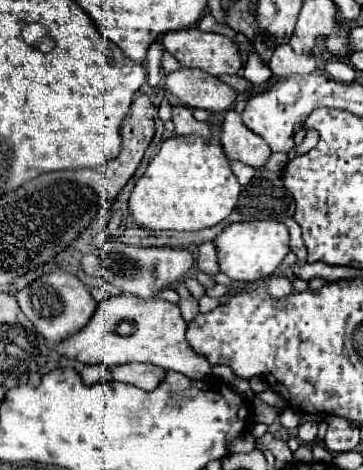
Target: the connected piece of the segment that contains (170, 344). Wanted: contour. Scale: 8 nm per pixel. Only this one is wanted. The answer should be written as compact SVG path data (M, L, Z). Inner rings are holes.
M119 294L107 296L97 306L91 324L87 324L83 332L71 336L71 340L63 340L63 344L57 344L57 352L83 364L105 364L109 368L127 362L149 362L167 370L181 372L191 380L203 380L211 374L211 364L207 358L191 350L185 340L185 332L187 322L183 320L177 304L161 298L143 300L133 294Z

